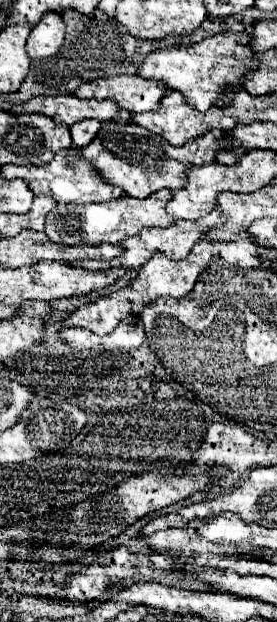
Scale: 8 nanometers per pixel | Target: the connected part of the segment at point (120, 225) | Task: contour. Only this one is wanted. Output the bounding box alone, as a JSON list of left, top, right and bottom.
[46,188,176,246]

